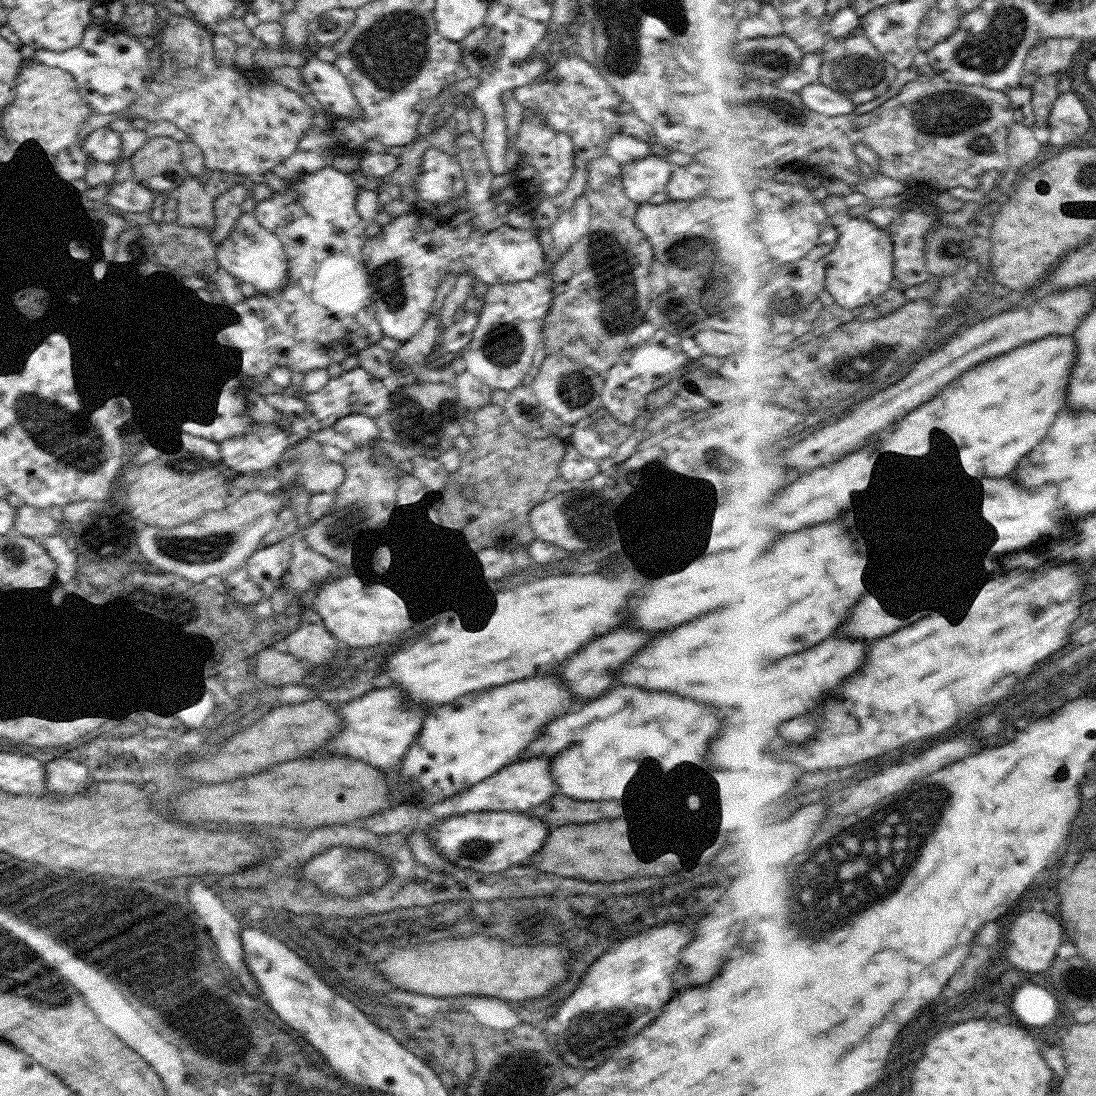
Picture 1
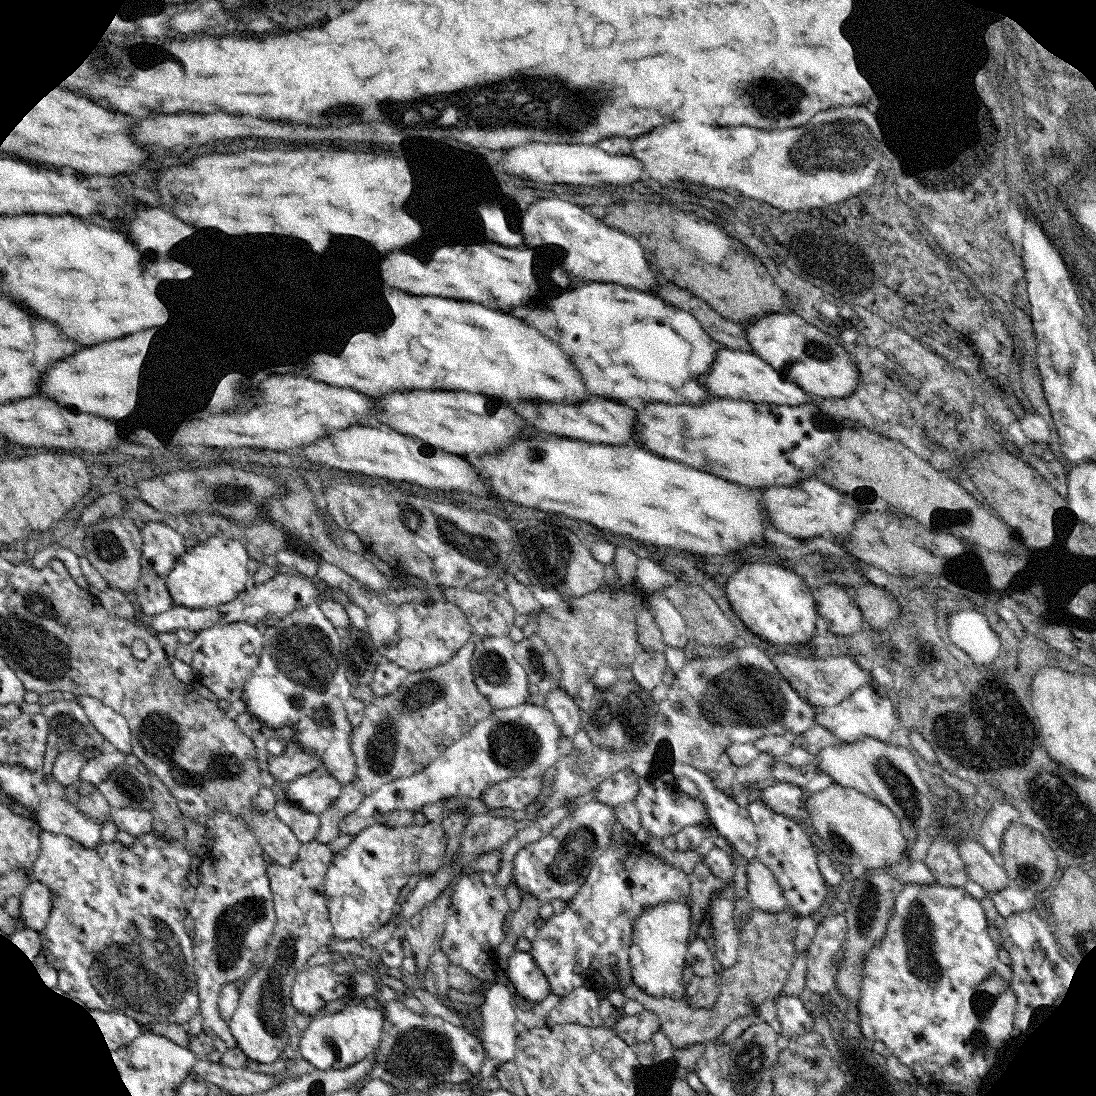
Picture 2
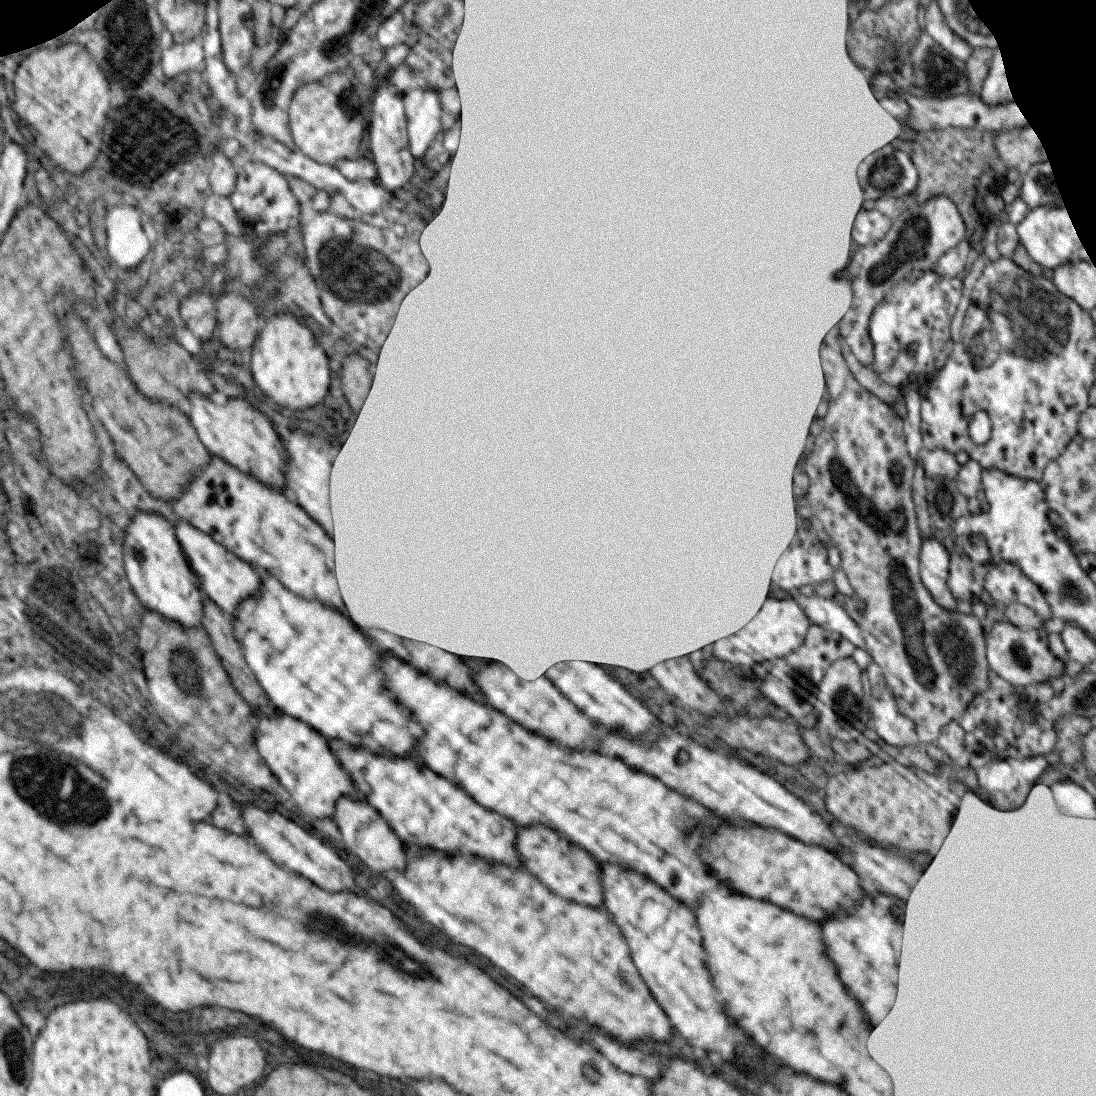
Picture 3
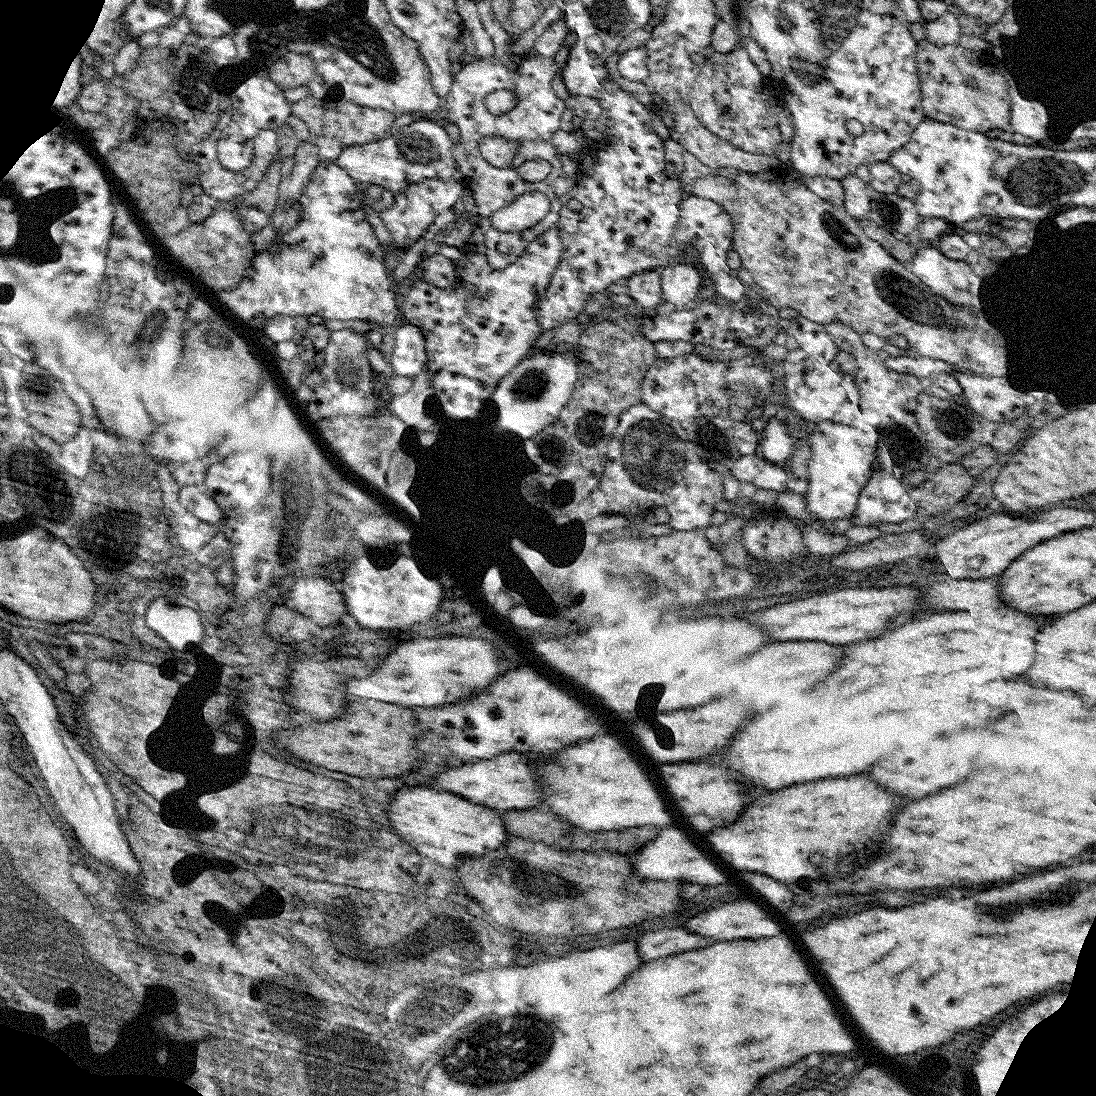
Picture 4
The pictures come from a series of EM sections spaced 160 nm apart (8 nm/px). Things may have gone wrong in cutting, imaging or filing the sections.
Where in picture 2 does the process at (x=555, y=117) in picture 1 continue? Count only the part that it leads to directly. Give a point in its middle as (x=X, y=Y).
(x=260, y=1025)

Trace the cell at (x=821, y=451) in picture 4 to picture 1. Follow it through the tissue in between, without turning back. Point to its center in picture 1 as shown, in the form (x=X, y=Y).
(x=861, y=267)

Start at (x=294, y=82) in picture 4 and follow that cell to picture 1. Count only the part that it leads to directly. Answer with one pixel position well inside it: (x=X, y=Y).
(x=158, y=164)

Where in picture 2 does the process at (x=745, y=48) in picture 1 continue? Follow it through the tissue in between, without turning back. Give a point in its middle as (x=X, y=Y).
(x=125, y=787)

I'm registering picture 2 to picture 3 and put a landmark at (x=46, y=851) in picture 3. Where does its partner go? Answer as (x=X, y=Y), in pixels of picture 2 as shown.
(x=742, y=38)

